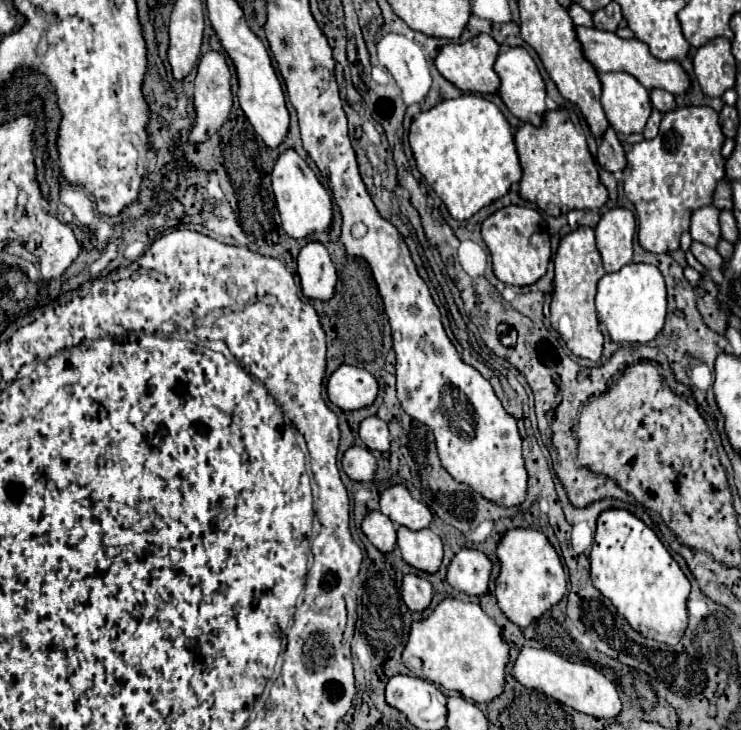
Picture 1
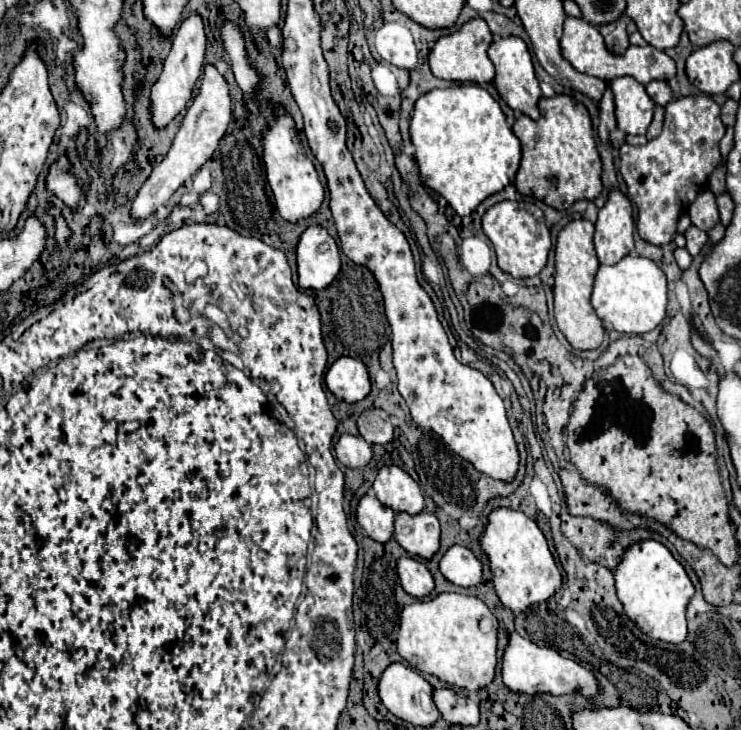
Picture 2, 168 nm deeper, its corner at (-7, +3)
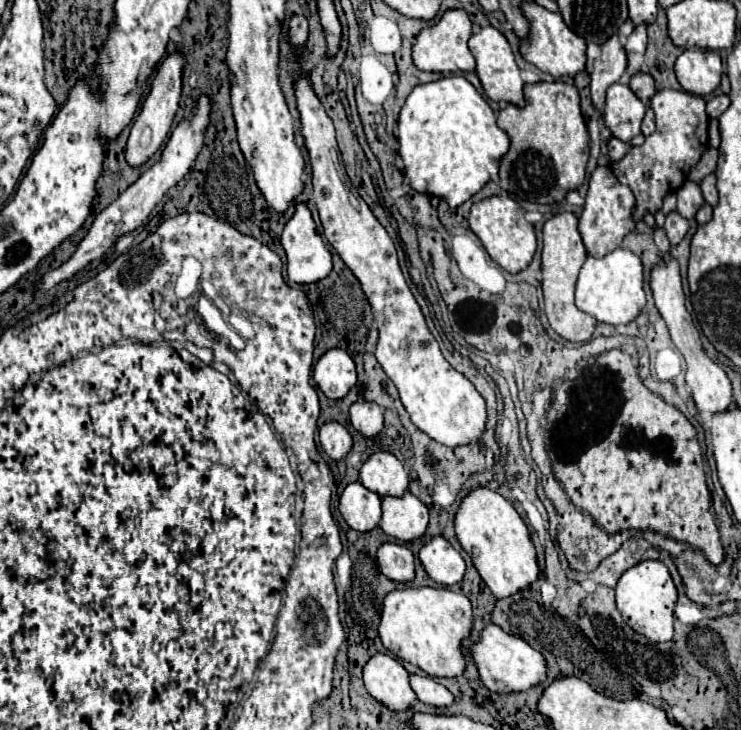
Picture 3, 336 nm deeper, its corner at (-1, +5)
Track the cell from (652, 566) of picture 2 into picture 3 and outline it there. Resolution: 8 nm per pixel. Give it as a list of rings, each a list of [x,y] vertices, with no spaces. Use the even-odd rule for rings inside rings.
[[[645,560],[627,570],[617,584],[617,608],[637,634],[653,640],[667,642],[673,638],[673,608],[677,602],[677,590],[661,560]]]

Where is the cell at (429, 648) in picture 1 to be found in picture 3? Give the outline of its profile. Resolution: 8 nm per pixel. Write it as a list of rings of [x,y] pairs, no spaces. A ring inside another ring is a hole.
[[[401,588],[393,590],[383,600],[379,638],[387,652],[397,660],[419,666],[429,676],[459,676],[465,670],[461,642],[469,636],[473,626],[471,602],[463,594],[447,588]]]

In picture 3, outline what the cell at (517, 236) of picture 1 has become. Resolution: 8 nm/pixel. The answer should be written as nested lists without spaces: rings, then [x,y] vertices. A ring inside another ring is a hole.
[[[491,196],[481,202],[475,202],[471,206],[471,214],[469,214],[469,228],[481,240],[481,244],[487,250],[487,254],[491,256],[491,260],[497,262],[503,270],[521,272],[533,260],[533,254],[537,248],[535,230],[525,220],[525,210],[515,200],[503,198],[503,196]]]

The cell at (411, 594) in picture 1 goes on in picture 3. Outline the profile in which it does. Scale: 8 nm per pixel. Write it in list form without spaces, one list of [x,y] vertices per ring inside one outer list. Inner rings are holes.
[[[385,542],[377,548],[377,564],[381,572],[395,582],[409,582],[415,576],[413,552],[395,542]]]

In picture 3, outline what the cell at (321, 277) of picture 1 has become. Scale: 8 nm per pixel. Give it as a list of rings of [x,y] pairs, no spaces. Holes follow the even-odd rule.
[[[305,204],[295,206],[295,214],[289,218],[289,222],[283,228],[281,244],[283,244],[285,252],[287,252],[287,274],[289,274],[291,282],[311,284],[311,282],[323,280],[331,272],[331,266],[333,266],[331,252],[327,250],[323,238],[315,230],[315,222],[313,222],[311,212],[309,212],[309,208]]]

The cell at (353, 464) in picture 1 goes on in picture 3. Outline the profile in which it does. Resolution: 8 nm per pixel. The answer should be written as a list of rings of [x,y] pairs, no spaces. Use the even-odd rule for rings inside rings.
[[[325,422],[319,428],[319,442],[321,448],[327,452],[327,456],[333,460],[345,458],[353,446],[351,434],[339,422]]]

